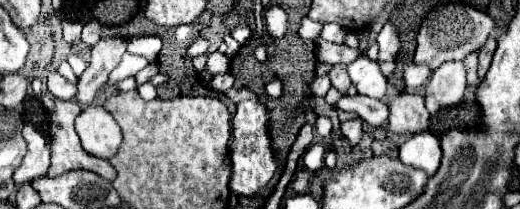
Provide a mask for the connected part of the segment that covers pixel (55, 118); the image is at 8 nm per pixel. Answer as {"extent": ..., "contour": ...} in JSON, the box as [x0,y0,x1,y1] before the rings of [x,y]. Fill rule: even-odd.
{"extent":[47,98,115,180],"contour":[[[73,98],[73,100],[55,100],[51,112],[49,112],[49,124],[51,124],[51,140],[49,140],[49,150],[51,150],[51,166],[49,166],[49,172],[47,176],[59,176],[61,172],[69,172],[69,170],[91,170],[91,172],[97,172],[99,176],[107,178],[107,180],[113,180],[115,176],[115,168],[111,166],[109,160],[101,160],[97,156],[89,156],[83,148],[81,148],[81,142],[79,142],[79,136],[73,128],[73,122],[75,118],[81,114],[81,104]]]}

